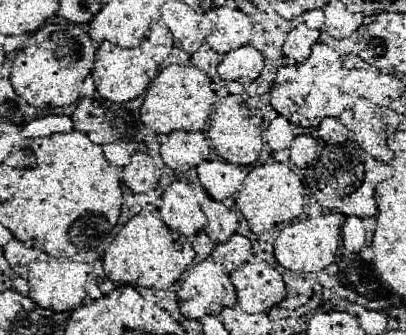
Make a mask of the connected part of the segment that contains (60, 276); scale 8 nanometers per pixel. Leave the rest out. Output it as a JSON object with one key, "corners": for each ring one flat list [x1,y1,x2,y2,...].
{"corners":[[37,259,29,267,29,297,45,307,53,307,55,311,67,312,79,307,89,297,85,287,83,263,75,259]]}

